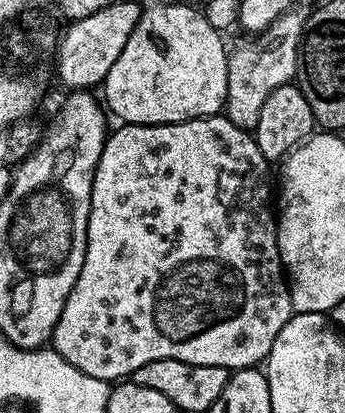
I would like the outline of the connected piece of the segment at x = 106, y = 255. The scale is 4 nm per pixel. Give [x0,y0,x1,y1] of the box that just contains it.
[52,116,292,384]

